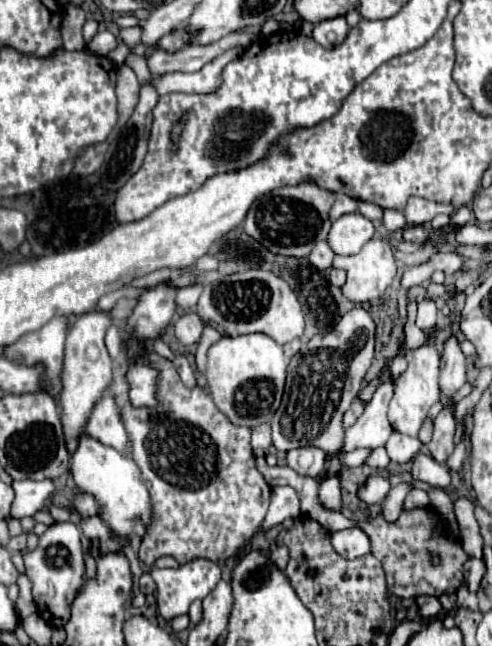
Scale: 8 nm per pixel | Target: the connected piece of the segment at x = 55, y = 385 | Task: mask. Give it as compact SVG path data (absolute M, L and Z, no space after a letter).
M54 318L42 330L36 330L34 334L26 334L16 344L8 346L6 354L4 354L6 358L14 358L16 362L42 362L42 364L46 364L48 376L52 380L52 384L48 386L48 394L54 398L60 394L60 370L62 370L62 358L64 358L66 330L68 330L68 318Z

